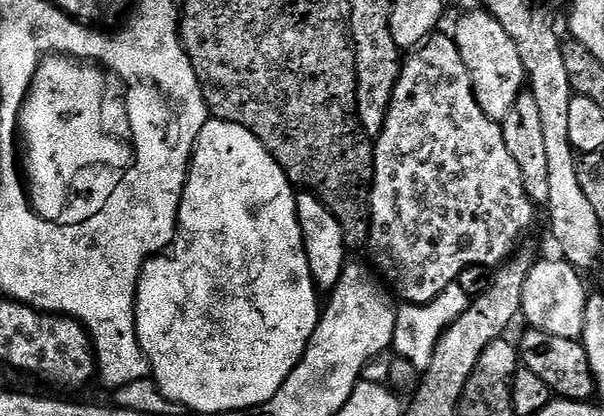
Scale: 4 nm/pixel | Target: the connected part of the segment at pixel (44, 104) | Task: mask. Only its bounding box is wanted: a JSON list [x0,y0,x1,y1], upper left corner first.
[19,58,130,220]

